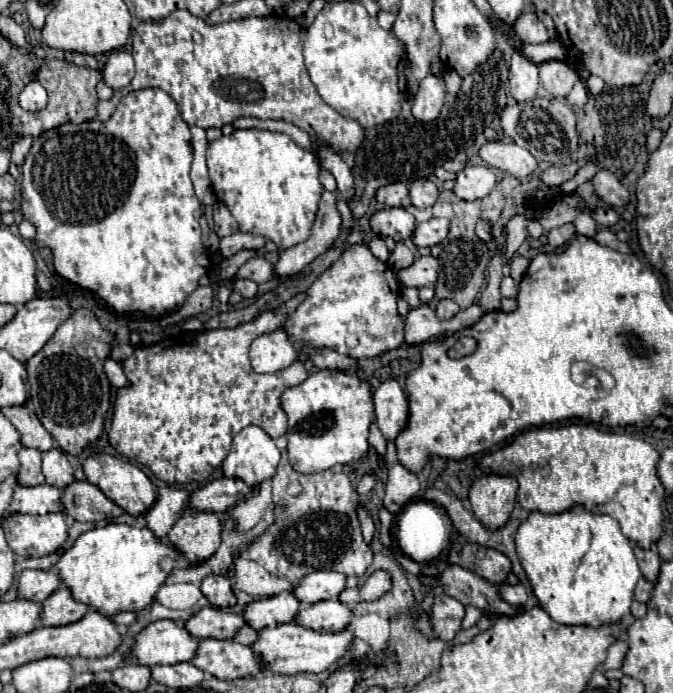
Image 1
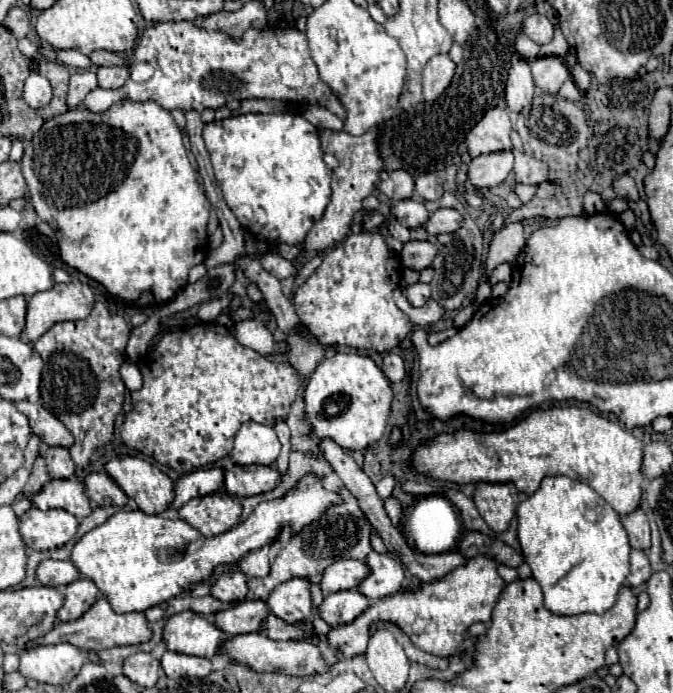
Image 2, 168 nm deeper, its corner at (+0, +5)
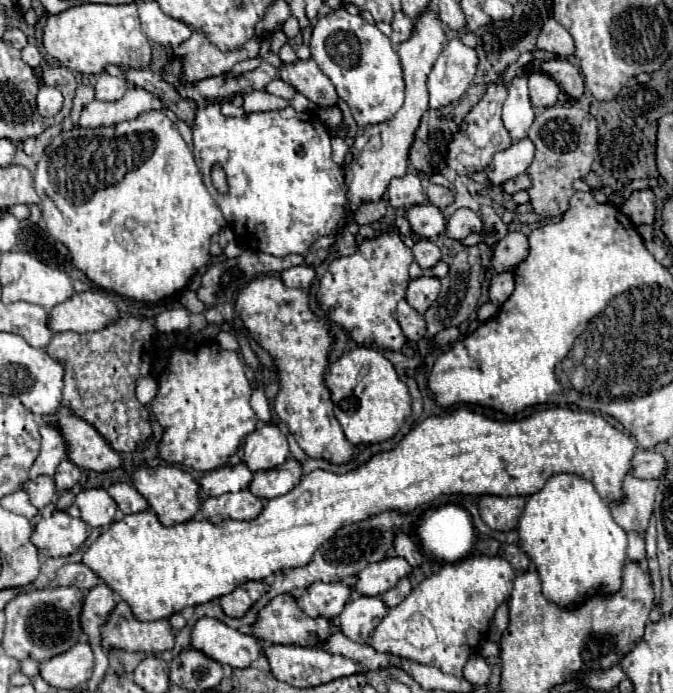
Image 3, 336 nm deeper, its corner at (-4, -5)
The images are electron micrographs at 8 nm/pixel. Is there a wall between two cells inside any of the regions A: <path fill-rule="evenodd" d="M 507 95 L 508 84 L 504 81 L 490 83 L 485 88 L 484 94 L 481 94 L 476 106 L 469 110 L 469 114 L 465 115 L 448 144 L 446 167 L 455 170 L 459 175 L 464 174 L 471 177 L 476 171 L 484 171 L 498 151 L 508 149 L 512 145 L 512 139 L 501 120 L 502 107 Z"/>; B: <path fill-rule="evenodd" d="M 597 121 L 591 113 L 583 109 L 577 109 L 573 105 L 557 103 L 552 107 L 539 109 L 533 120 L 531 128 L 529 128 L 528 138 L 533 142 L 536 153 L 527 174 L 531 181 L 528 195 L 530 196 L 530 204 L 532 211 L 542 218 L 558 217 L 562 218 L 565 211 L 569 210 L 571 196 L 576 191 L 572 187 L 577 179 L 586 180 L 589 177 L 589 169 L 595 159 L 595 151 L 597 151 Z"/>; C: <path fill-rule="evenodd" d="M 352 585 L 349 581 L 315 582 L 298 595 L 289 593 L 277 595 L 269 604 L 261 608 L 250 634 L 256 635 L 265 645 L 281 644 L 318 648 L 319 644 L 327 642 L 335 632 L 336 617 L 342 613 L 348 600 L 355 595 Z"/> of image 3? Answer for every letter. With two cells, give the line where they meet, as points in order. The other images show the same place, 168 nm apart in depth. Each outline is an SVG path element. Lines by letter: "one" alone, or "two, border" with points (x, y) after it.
A: one
B: one
C: two, border (297, 595), (297, 603), (306, 614), (313, 617), (322, 615), (334, 620)

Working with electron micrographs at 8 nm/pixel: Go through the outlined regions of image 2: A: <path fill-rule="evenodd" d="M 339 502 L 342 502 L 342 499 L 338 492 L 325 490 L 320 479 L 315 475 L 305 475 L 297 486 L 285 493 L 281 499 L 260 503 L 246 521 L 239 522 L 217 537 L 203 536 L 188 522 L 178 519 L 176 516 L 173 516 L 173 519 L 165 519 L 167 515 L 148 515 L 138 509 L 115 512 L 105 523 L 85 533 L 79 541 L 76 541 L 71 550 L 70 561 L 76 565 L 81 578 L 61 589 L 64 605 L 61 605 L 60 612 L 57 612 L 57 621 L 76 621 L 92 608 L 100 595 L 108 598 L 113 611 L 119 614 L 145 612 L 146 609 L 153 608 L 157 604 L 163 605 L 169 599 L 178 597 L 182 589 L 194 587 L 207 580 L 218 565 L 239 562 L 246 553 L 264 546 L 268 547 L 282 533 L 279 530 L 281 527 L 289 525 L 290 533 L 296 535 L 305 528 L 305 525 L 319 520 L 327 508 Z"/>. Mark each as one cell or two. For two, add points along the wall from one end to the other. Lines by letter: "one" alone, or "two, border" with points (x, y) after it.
A: two, border (81, 577), (87, 577), (101, 594)

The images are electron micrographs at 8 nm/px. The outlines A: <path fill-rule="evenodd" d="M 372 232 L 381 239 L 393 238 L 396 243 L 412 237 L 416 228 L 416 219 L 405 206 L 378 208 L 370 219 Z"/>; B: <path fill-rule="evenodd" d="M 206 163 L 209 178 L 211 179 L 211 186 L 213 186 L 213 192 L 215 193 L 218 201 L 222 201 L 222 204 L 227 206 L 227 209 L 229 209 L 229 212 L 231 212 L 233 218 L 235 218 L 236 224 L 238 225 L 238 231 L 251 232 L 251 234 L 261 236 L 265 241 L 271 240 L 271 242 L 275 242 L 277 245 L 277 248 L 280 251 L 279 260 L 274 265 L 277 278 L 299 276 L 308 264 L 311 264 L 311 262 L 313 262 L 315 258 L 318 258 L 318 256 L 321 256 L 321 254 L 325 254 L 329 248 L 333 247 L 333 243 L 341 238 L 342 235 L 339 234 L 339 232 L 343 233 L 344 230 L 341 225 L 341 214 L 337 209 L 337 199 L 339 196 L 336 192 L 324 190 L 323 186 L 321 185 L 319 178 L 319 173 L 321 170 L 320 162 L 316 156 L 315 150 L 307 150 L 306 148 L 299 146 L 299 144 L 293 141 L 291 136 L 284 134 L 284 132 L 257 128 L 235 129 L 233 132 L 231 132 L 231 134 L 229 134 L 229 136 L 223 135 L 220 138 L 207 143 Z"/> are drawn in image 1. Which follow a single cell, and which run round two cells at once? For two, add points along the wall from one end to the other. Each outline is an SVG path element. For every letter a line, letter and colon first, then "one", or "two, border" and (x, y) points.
A: one
B: two, border (324, 190), (308, 236), (295, 245), (280, 251)

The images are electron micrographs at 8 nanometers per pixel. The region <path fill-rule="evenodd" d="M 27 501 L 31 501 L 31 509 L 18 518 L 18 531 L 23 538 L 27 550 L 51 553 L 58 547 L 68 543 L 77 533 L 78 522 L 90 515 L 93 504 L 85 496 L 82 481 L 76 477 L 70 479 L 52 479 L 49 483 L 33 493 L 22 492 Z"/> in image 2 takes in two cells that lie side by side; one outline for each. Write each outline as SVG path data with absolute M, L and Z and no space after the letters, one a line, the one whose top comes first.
M76 477L70 479L52 479L49 483L33 493L22 492L27 501L40 511L63 509L74 515L78 521L90 515L93 504L85 496L82 481Z
M31 507L18 518L18 531L27 550L51 553L74 538L78 522L63 509L40 511Z

